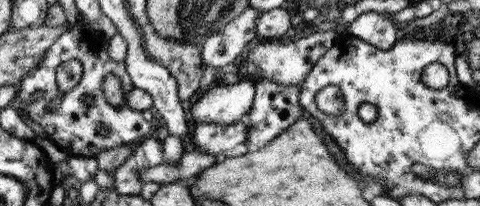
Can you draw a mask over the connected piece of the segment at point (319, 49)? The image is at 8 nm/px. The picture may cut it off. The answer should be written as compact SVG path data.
M325 31L325 33L311 34L299 39L299 41L289 42L289 44L267 40L267 42L257 44L253 50L248 50L248 60L257 64L259 73L262 73L259 76L266 77L281 85L301 85L307 74L314 69L315 63L323 57L323 54L334 44L337 38L336 32Z

